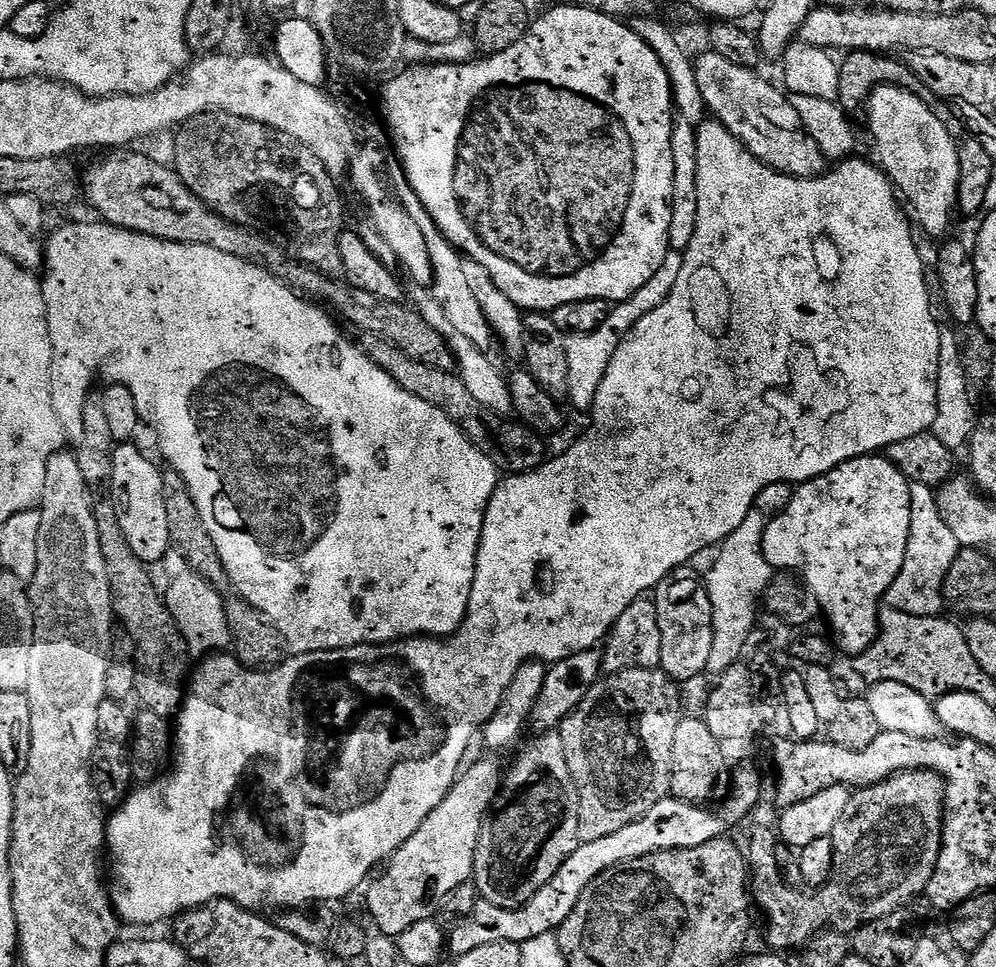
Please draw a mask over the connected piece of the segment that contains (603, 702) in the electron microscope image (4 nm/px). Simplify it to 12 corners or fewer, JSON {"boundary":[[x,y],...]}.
{"boundary":[[597,680],[559,724],[581,841],[669,795],[677,682]]}

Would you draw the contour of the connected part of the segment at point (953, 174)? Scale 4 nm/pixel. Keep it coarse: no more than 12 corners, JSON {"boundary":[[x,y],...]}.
{"boundary":[[884,84],[868,99],[879,167],[944,236],[956,142],[932,107]]}

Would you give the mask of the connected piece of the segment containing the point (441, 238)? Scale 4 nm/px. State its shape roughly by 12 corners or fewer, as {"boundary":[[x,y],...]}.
{"boundary":[[407,182],[394,194],[426,240],[432,292],[458,334],[489,351],[494,333],[461,251]]}

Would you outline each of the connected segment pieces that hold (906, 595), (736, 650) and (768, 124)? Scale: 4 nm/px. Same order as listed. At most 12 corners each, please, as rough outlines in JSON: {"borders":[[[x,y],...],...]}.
{"borders":[[[910,483],[906,558],[886,604],[939,617],[961,546],[936,492]],[[752,509],[704,581],[712,608],[707,675],[739,663],[772,581]],[[713,52],[697,59],[707,111],[776,172],[811,180],[826,157],[782,117],[788,98]]]}

